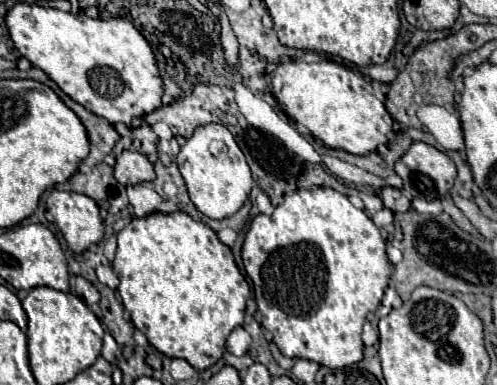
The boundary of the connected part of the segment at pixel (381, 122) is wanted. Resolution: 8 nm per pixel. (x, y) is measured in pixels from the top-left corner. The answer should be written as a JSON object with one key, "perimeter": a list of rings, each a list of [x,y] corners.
{"perimeter":[[[331,60],[319,62],[279,62],[271,74],[273,96],[285,104],[287,114],[305,126],[315,138],[329,148],[351,154],[369,154],[379,144],[387,144],[387,134],[393,128],[393,118],[381,100],[375,98],[371,84],[351,68]]]}

